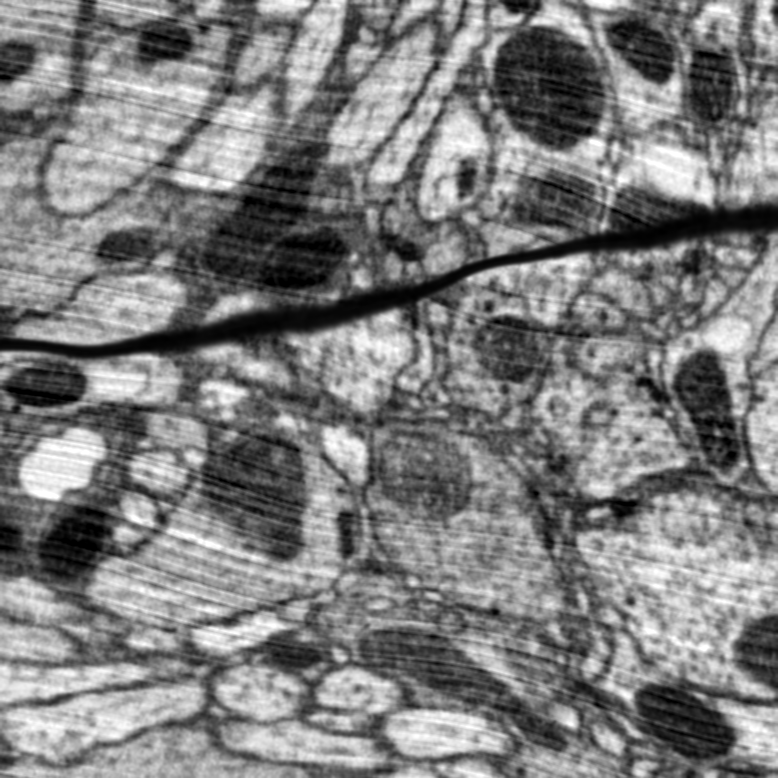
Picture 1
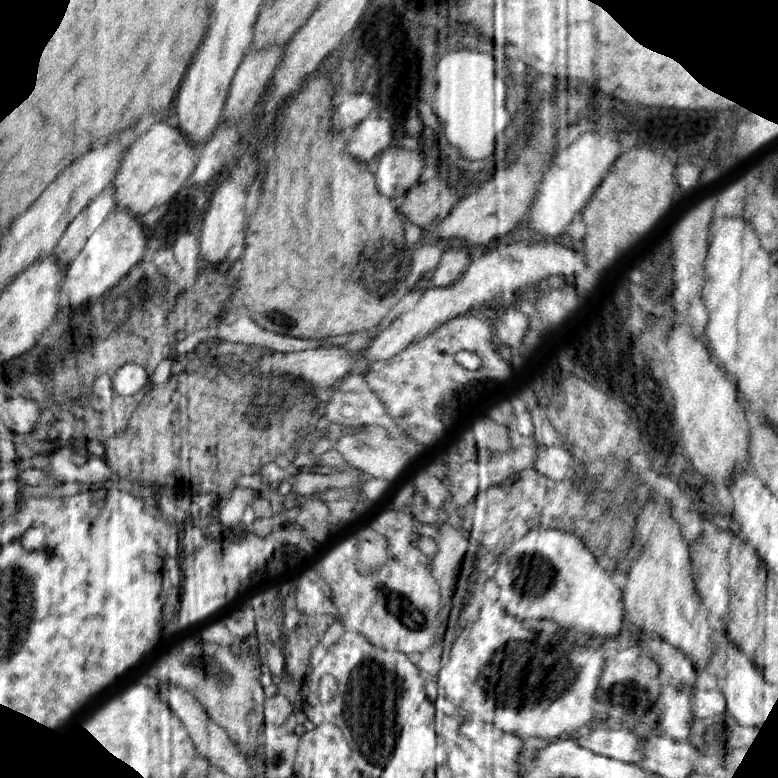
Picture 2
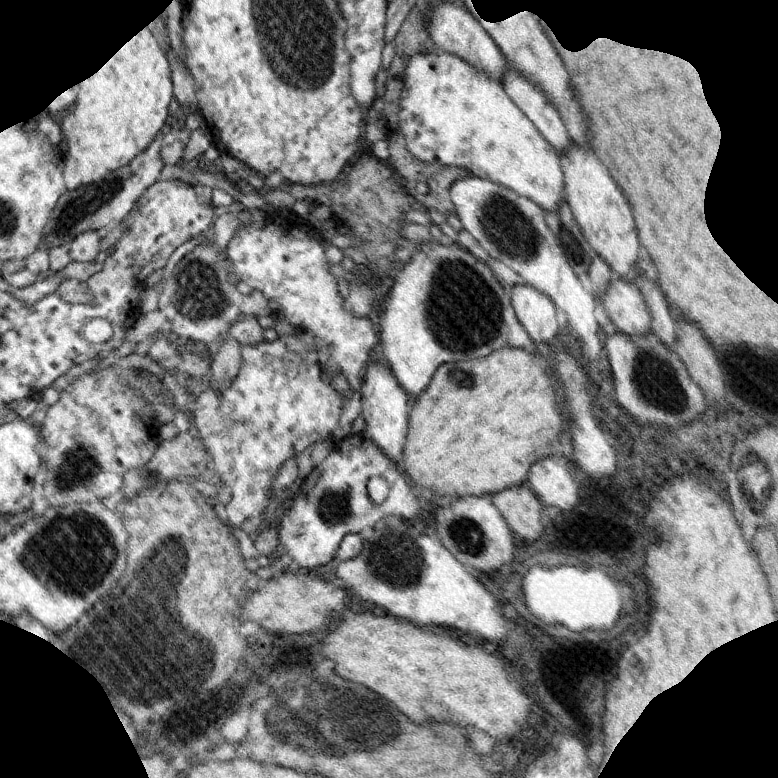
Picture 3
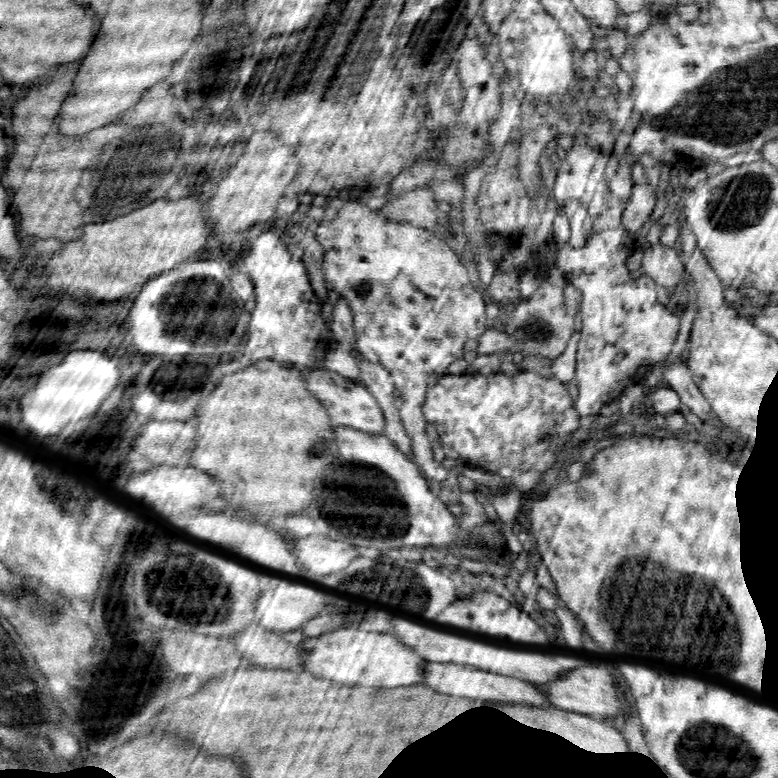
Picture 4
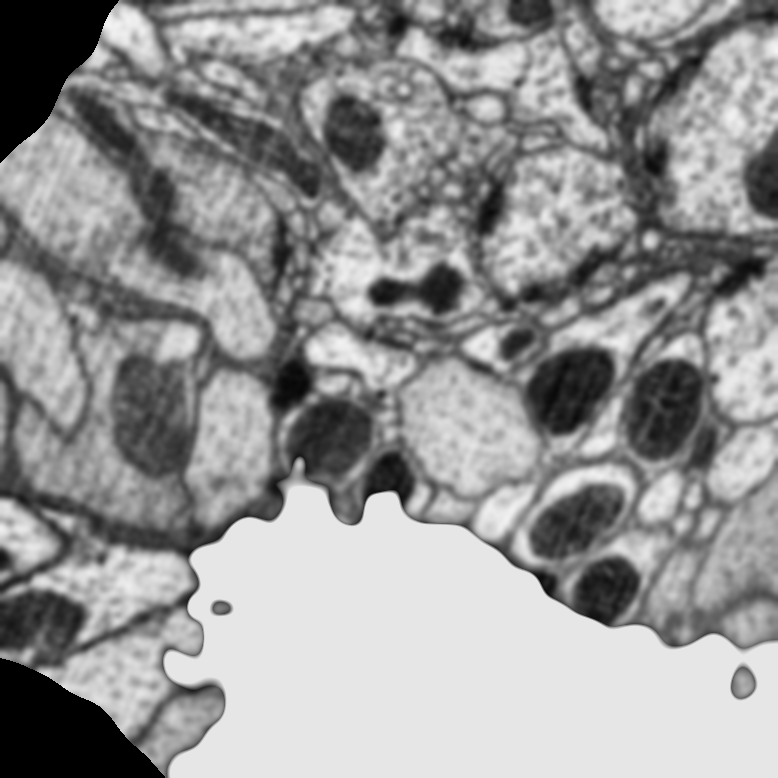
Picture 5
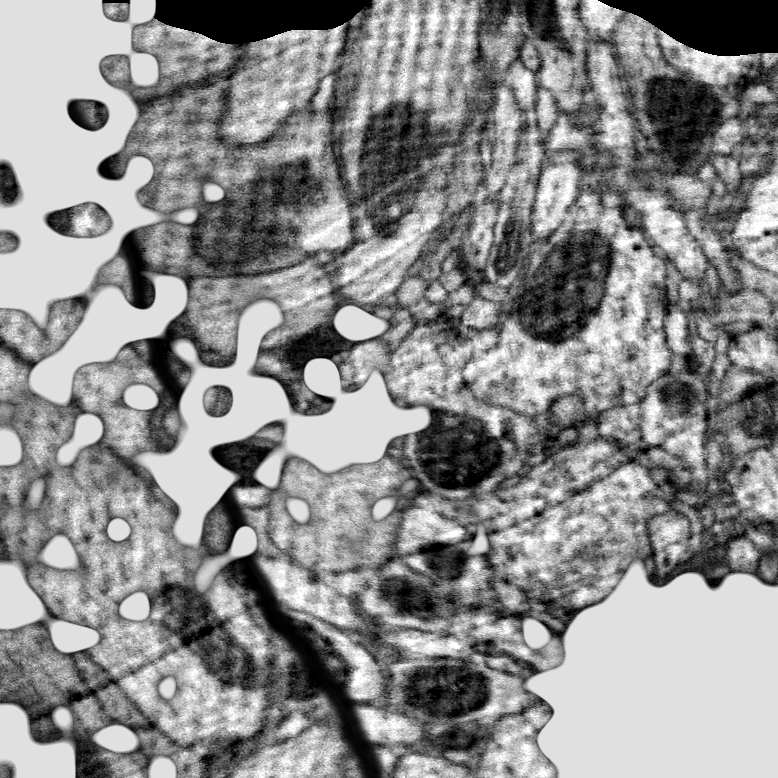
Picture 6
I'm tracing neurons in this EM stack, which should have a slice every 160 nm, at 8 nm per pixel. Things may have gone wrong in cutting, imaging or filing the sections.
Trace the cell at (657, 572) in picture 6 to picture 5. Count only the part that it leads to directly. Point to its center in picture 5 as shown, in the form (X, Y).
(535, 76)

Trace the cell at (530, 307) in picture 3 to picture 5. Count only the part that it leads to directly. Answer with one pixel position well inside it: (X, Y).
(602, 440)

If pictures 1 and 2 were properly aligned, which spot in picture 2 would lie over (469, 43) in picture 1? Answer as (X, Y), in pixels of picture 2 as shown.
(622, 625)

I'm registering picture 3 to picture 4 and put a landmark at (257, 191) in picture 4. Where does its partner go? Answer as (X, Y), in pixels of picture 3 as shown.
(254, 593)

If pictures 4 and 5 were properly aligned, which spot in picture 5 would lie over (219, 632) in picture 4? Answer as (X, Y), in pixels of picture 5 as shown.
(644, 594)

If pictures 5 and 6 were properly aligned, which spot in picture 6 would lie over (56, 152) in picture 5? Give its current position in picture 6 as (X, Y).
(436, 24)

